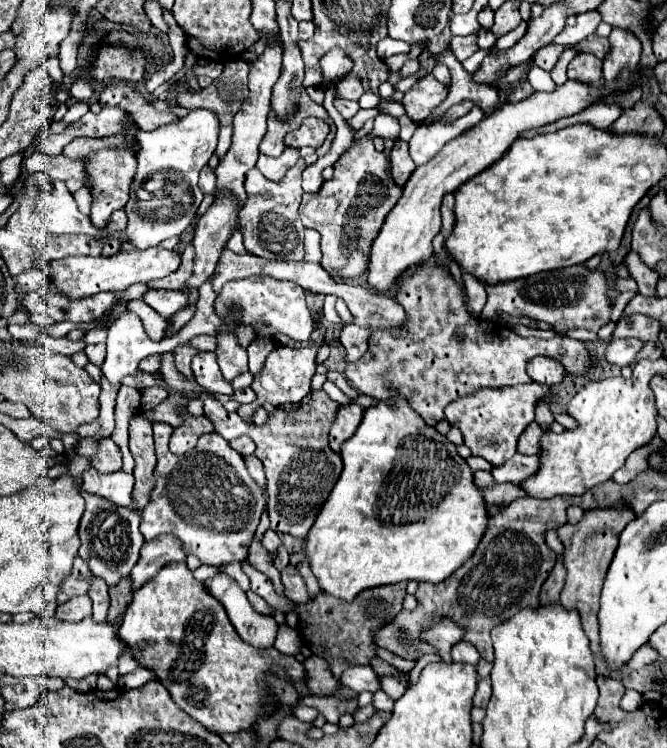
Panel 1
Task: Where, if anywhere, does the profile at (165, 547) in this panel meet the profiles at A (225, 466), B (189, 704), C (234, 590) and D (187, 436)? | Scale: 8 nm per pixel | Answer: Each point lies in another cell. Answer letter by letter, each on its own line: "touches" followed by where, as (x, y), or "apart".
A: touches (172, 535)
B: touches (157, 573)
C: apart
D: apart

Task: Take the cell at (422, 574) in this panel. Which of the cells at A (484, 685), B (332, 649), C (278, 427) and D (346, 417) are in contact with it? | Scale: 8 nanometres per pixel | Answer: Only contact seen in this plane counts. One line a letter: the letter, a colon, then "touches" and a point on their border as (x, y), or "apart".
A: apart
B: touches (361, 591)
C: touches (327, 498)
D: touches (353, 433)

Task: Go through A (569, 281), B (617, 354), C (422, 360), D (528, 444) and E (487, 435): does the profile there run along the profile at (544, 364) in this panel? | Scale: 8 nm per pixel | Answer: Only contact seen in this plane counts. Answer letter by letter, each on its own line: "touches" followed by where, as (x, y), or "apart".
A: apart
B: apart
C: touches (543, 356)
D: apart
E: touches (543, 383)

